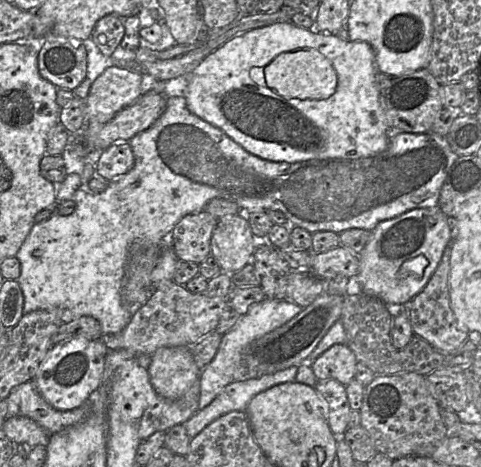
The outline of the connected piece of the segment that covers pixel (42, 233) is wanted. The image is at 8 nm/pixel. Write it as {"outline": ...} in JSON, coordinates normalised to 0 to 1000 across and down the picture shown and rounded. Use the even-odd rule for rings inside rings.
{"outline":[[[378,206],[347,210],[345,231],[328,257],[314,272],[287,285],[266,304],[279,330],[279,353],[268,368],[247,381],[231,385],[222,403],[208,413],[193,413],[181,403],[181,396],[168,396],[168,403],[156,409],[150,424],[158,437],[152,456],[137,463],[108,458],[98,471],[69,482],[33,546],[44,565],[44,582],[35,604],[42,610],[50,634],[50,672],[73,664],[119,668],[127,692],[143,692],[158,681],[181,675],[191,677],[206,687],[212,717],[247,713],[262,700],[274,677],[274,670],[260,655],[264,582],[277,572],[274,531],[279,531],[281,525],[337,527],[341,516],[349,512],[362,484],[383,463],[424,450],[437,428],[445,424],[464,424],[486,430],[511,460],[524,454],[578,450],[595,463],[605,486],[630,488],[647,501],[663,495],[690,495],[707,501],[709,497],[732,488],[773,495],[792,473],[821,467],[852,450],[911,443],[913,418],[921,392],[938,355],[954,336],[938,319],[925,291],[902,285],[871,287],[817,283],[811,289],[805,319],[790,330],[763,338],[651,340],[615,349],[565,347],[518,328],[472,291],[462,278],[397,242],[391,233],[385,208]]]}

